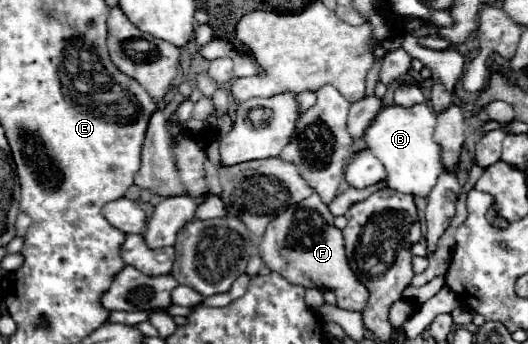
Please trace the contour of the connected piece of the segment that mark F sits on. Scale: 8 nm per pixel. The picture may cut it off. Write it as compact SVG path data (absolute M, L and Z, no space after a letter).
M317 193L275 217L269 223L263 239L259 241L257 251L259 257L263 259L263 265L269 267L271 271L277 271L289 283L333 291L337 295L337 305L341 309L347 311L365 309L369 291L351 271L345 255L343 233L333 225L333 215L327 209L327 205L321 203L321 199L317 199Z

